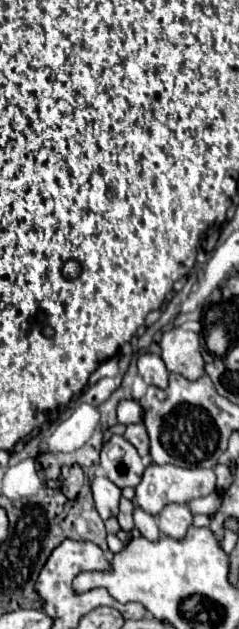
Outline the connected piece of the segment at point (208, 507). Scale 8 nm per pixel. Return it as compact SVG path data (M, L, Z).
M212 493L212 495L208 495L208 497L192 499L192 501L188 503L188 507L190 507L190 511L192 511L194 515L202 513L202 515L212 517L212 515L214 515L214 513L220 509L220 503L222 503L220 495L218 495L218 493Z

